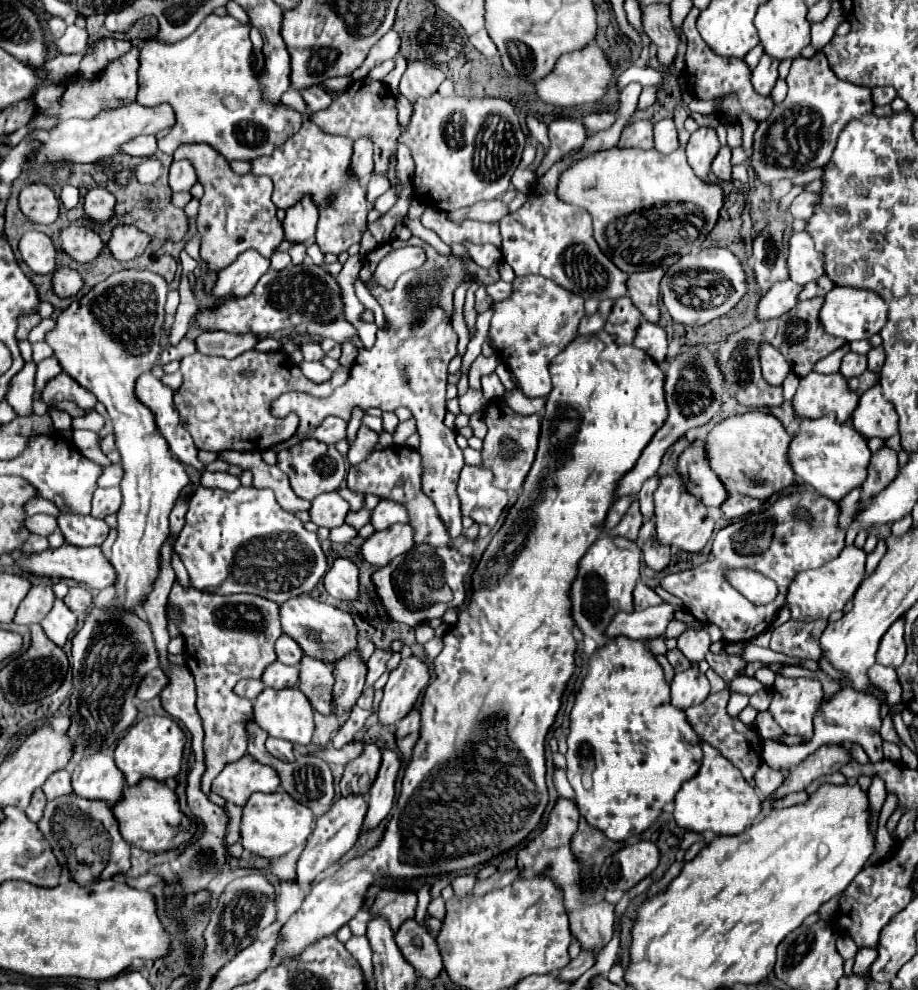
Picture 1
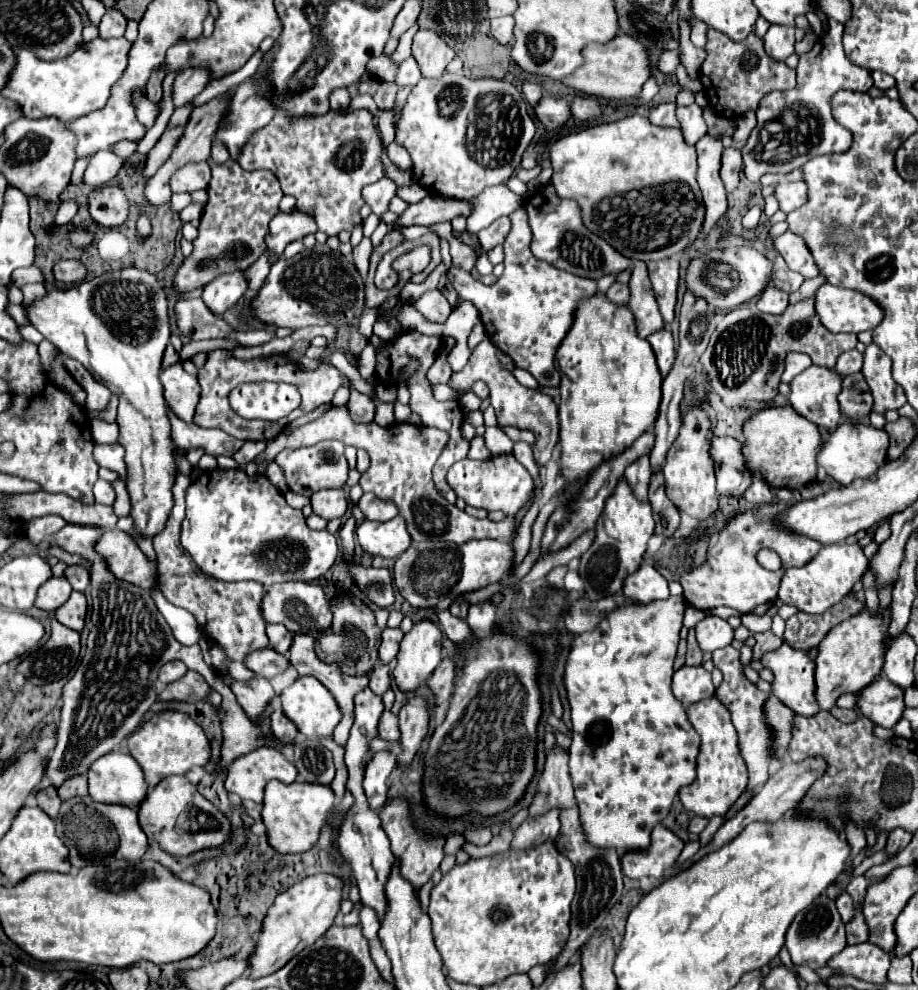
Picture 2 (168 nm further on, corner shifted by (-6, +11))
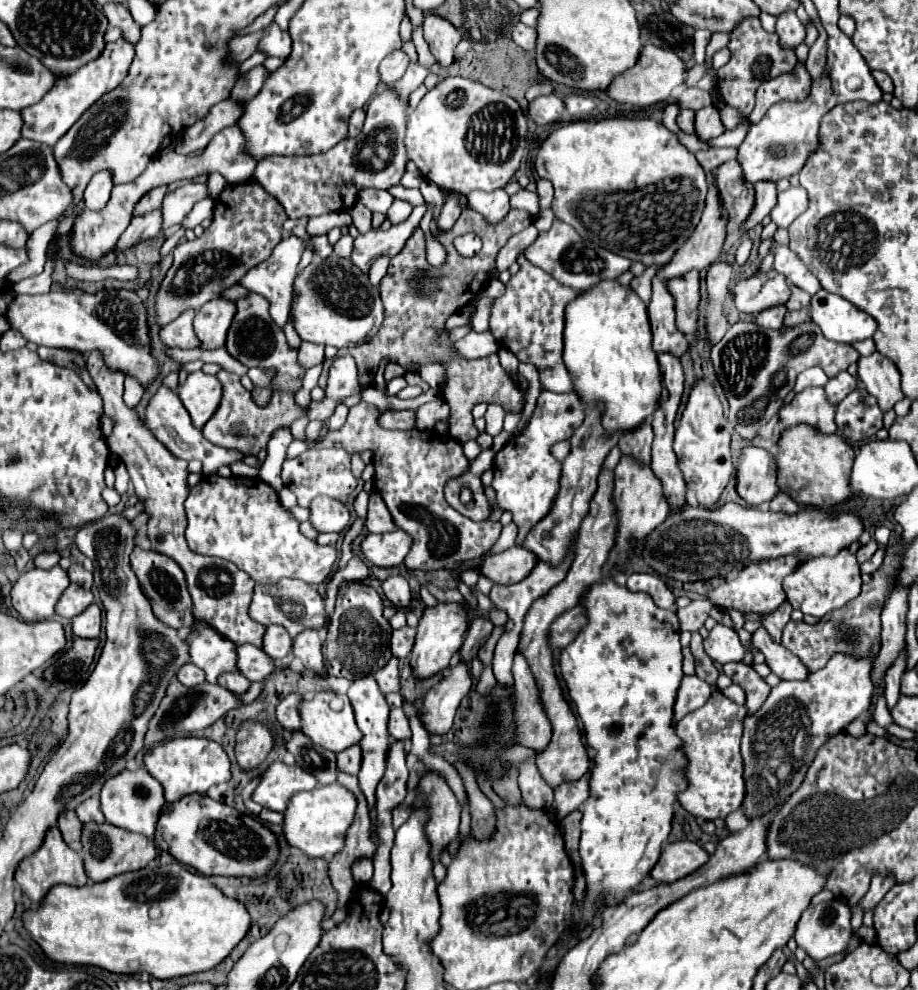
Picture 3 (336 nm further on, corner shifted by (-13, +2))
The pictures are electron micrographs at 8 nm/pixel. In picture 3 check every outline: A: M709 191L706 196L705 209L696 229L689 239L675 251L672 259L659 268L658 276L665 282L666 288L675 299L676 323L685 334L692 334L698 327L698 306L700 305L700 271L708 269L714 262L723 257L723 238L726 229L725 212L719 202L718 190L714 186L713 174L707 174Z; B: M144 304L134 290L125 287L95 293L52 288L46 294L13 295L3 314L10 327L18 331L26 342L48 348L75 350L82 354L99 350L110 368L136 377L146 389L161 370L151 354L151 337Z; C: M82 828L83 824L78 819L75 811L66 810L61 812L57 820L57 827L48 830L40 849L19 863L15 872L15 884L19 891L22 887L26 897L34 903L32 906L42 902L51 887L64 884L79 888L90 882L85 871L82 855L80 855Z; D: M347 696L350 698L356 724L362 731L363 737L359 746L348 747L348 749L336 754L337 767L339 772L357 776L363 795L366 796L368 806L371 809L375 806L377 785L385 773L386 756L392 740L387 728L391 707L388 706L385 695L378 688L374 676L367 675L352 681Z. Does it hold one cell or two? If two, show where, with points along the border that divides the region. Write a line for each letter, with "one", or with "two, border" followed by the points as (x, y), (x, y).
A: two, border (700, 270), (689, 270), (682, 276), (674, 277), (665, 282)
B: one
C: two, border (57, 825), (63, 841), (79, 852)
D: two, border (359, 745), (361, 763), (357, 776)

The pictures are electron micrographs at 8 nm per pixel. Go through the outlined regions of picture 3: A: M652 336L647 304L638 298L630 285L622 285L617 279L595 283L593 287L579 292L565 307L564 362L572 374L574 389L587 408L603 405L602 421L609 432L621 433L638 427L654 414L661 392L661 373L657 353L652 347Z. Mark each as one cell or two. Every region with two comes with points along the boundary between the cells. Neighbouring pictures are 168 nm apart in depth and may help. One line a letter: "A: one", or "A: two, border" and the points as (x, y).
A: one

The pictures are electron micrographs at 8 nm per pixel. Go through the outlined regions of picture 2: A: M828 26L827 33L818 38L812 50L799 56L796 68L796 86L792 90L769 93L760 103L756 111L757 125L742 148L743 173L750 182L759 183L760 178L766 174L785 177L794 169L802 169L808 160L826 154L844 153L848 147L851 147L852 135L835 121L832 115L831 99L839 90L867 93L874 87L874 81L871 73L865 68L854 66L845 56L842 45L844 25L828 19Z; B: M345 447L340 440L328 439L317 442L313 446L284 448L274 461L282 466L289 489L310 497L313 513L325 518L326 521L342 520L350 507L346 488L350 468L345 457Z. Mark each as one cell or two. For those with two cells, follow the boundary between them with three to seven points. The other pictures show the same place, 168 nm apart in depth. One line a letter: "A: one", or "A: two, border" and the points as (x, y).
A: one
B: two, border (345, 488), (321, 488), (310, 497)

